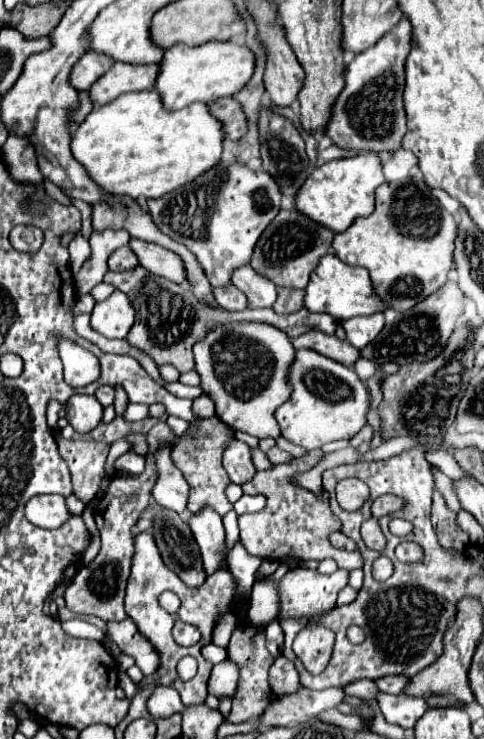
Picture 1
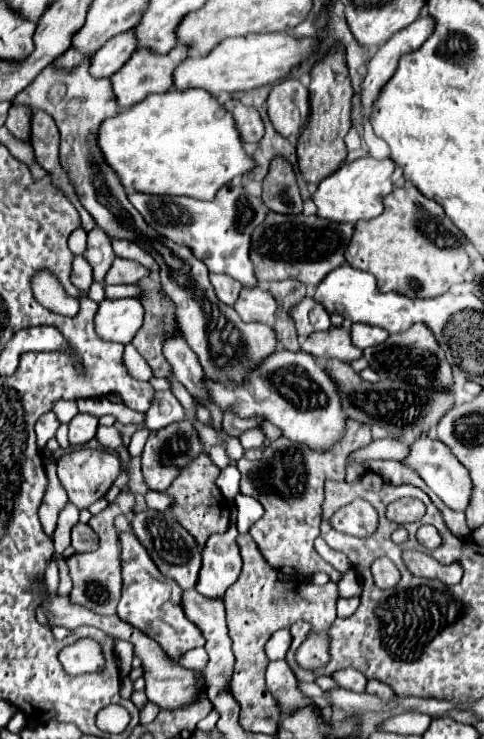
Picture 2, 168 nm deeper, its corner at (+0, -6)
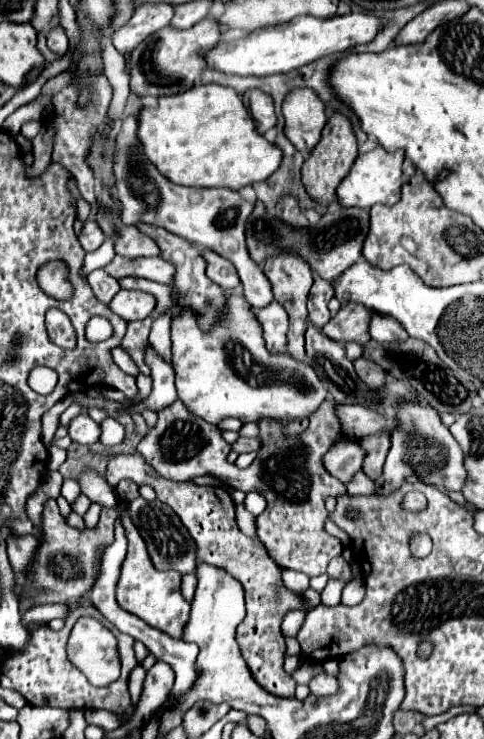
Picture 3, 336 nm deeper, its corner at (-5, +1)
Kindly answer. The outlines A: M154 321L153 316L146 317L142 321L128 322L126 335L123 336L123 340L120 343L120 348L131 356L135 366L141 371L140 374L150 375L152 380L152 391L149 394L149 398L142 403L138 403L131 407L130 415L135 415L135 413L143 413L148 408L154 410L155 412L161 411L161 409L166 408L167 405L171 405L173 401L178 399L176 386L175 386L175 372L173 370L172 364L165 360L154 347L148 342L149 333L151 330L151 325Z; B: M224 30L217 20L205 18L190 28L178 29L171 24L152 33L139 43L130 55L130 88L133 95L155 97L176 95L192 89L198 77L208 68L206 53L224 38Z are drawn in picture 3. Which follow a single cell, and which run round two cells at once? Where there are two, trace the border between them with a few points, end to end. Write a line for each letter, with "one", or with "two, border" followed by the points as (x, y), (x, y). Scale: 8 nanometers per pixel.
A: two, border (148, 344), (145, 346), (144, 359), (149, 367), (150, 374)
B: one

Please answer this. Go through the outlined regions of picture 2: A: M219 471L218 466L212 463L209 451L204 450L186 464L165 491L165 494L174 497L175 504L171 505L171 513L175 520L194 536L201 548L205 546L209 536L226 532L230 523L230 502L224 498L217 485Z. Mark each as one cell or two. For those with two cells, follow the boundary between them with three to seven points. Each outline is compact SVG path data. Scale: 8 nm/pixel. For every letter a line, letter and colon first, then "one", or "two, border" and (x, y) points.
A: one

